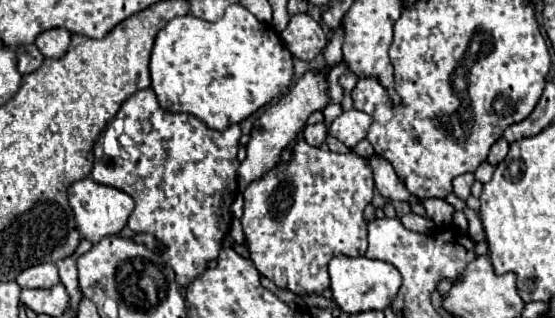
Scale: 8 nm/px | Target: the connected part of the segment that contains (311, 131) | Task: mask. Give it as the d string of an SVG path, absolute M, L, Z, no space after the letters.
M316 123L316 125L308 125L304 129L304 139L306 143L310 143L312 147L320 147L326 141L326 125L324 123Z

